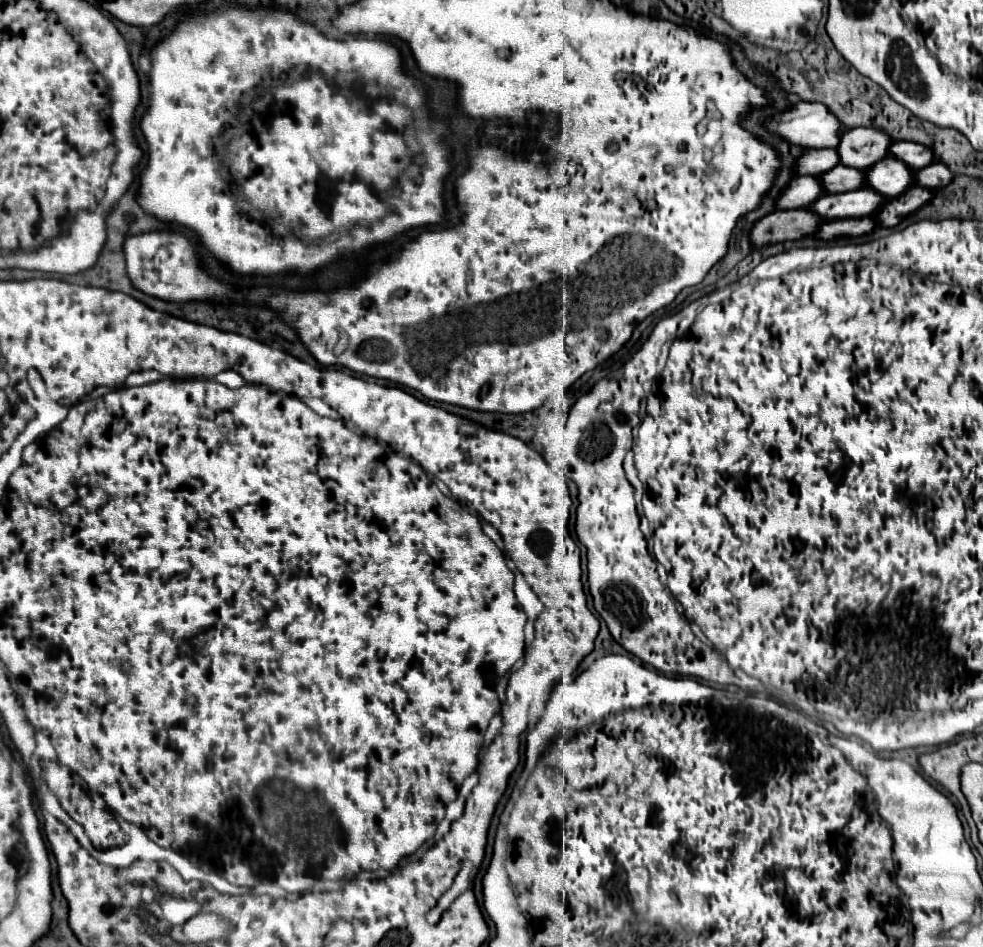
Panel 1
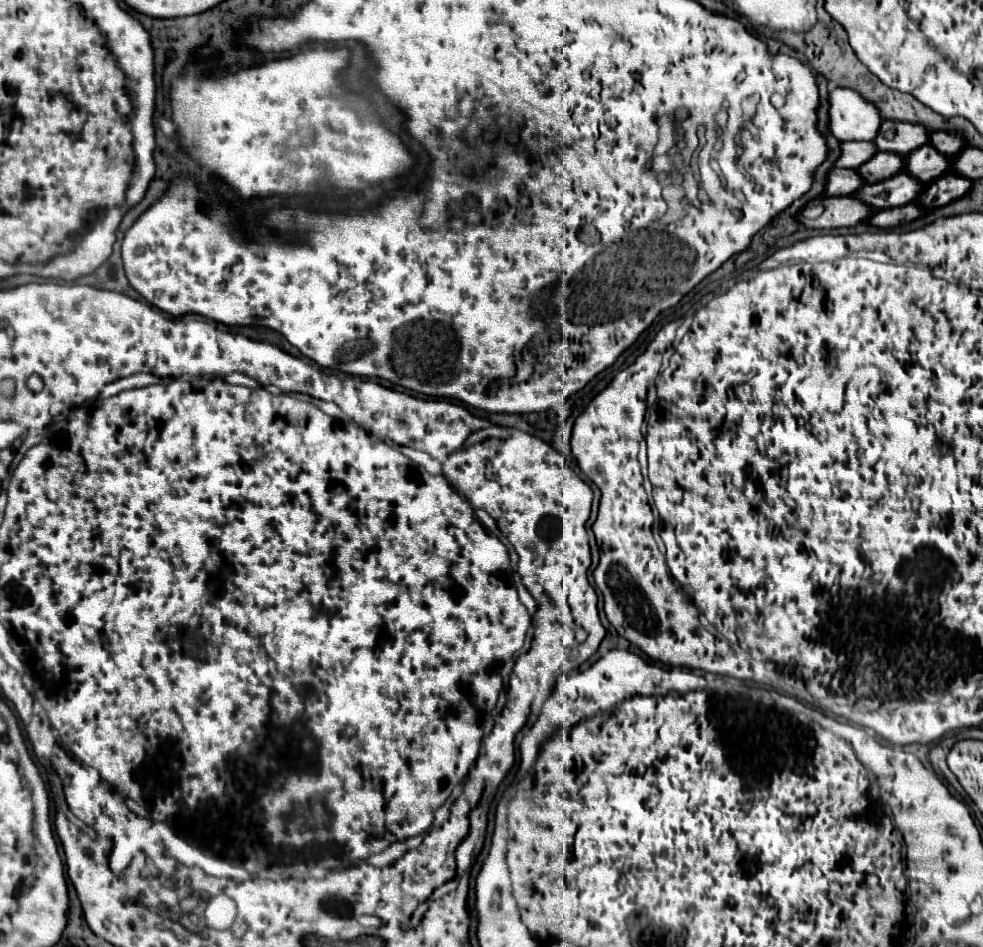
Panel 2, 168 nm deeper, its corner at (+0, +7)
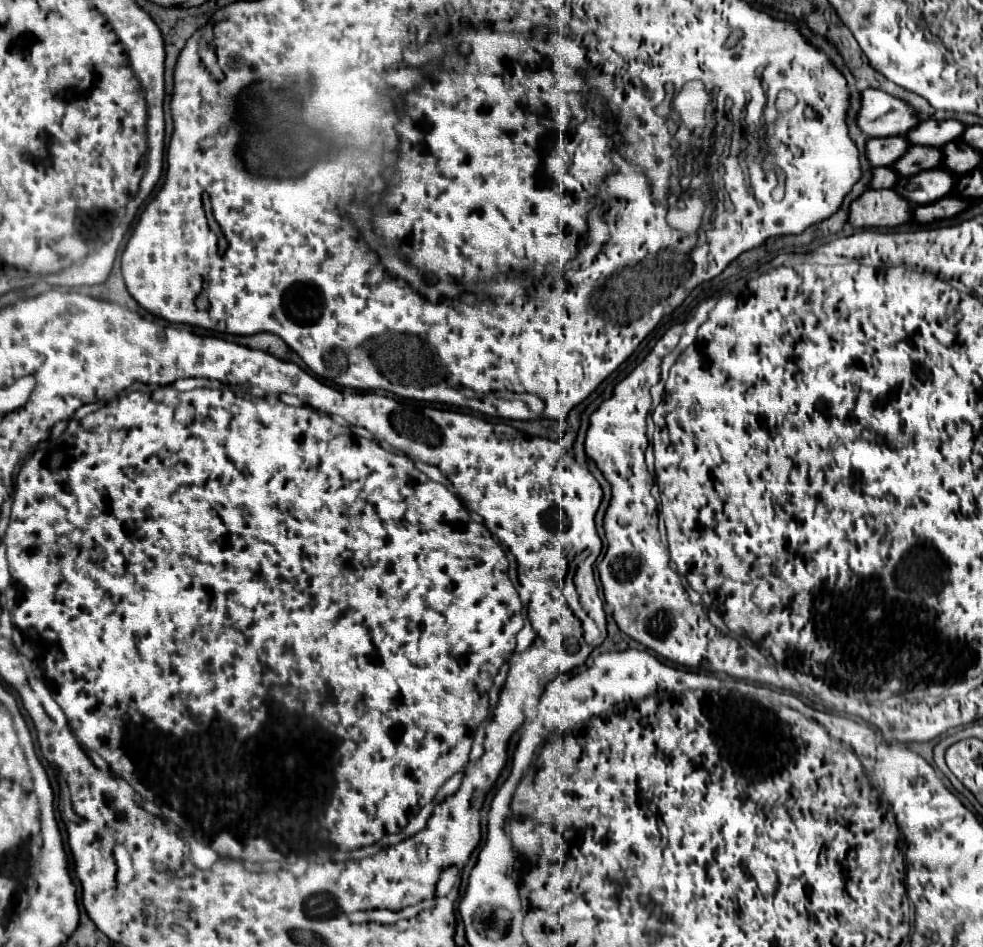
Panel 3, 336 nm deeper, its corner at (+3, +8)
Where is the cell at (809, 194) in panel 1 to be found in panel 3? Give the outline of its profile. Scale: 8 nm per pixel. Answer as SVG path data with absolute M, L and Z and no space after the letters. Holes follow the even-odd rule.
M880 167L874 171L874 179L872 179L872 187L874 189L892 189L896 183L900 181L900 175L896 173L894 167Z

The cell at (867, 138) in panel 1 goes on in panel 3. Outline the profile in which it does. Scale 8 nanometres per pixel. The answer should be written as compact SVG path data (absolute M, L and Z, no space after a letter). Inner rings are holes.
M948 119L948 121L922 121L918 127L914 127L914 131L908 133L908 139L912 145L918 143L926 143L932 147L944 147L950 141L956 141L964 135L966 125L962 121L956 119Z

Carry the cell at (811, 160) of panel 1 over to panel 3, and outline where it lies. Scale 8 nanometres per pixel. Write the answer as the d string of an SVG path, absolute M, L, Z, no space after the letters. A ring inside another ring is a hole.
M874 137L866 145L866 157L874 167L894 165L908 149L910 141L906 137L886 137L886 139Z

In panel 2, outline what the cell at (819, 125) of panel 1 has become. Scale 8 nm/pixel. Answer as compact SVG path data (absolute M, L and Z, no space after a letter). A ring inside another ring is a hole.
M835 88L829 94L829 124L827 130L837 138L873 140L881 118L873 104L847 88Z

